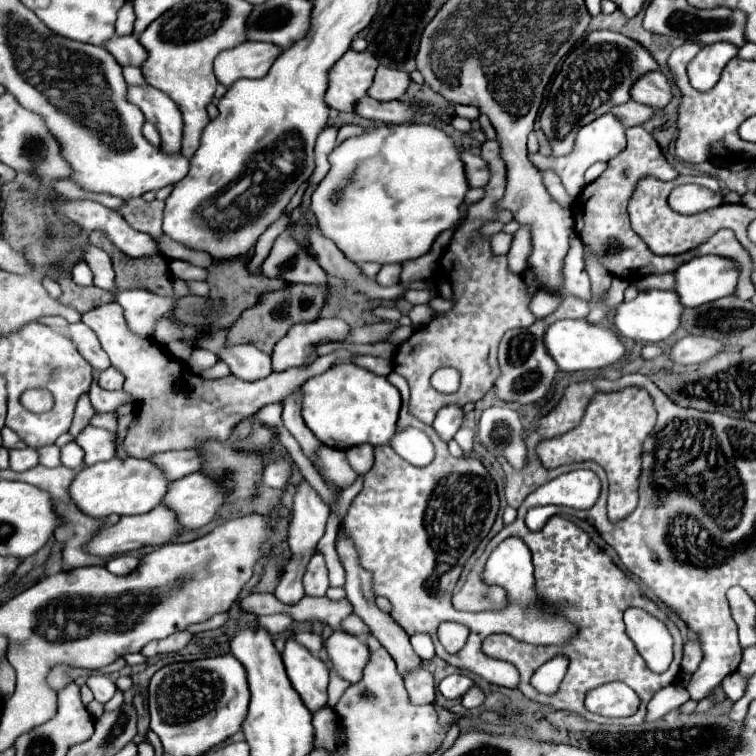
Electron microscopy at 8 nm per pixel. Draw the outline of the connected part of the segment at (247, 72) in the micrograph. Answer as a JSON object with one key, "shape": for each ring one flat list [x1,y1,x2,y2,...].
{"shape":[[242,42,236,48,224,50,216,56,214,74,220,84,230,88,240,78,262,78,282,48,266,42]]}

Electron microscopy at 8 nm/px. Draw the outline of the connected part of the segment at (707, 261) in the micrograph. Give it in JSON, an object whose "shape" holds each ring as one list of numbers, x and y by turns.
{"shape":[[702,256,682,264,674,276,674,292,678,294,680,304,686,308,696,308,730,296,736,286,738,270,732,260,720,256]]}

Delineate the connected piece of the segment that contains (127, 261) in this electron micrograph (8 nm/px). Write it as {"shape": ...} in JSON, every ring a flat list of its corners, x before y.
{"shape":[[92,232,90,242,106,250,112,258,118,288,146,288,160,296,174,296,172,274,164,256,128,258,106,238,104,232]]}

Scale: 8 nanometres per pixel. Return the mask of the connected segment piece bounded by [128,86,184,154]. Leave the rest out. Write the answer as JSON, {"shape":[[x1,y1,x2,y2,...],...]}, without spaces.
{"shape":[[128,86,128,100,136,104,148,122,152,122,162,136,162,150,178,154,182,150,182,114,176,104,154,86]]}

